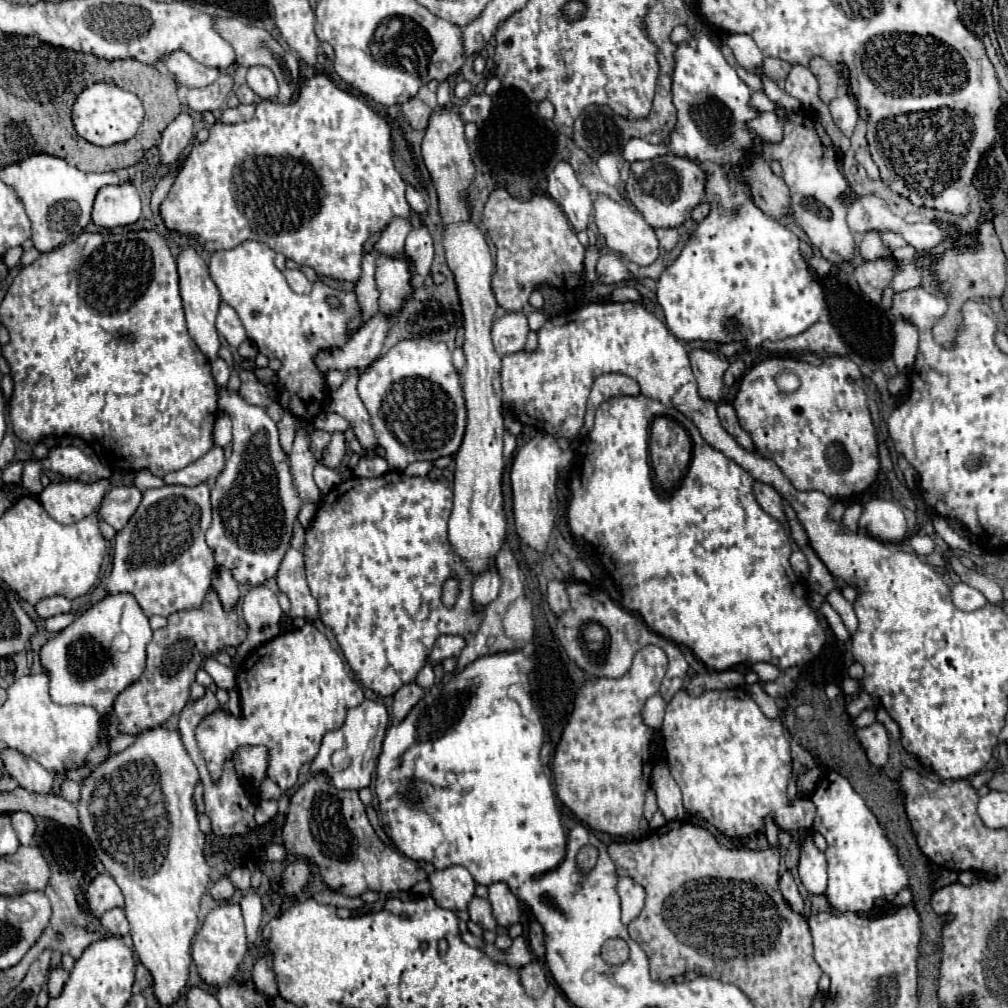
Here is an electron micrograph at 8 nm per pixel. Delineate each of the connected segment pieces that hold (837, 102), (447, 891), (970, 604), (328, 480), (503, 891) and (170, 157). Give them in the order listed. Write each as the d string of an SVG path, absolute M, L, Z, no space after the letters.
M843 93L843 95L839 95L837 99L833 99L833 101L829 103L829 109L831 109L831 115L833 115L835 125L837 125L847 137L851 137L853 131L855 131L857 119L859 119L855 99L853 99L851 95Z
M453 865L441 871L435 871L429 877L431 897L443 909L467 909L469 901L475 897L475 881L465 867Z
M957 583L951 587L951 599L961 611L975 611L987 603L983 593L969 587L967 583Z
M317 464L314 468L313 478L320 491L324 494L329 493L333 487L342 482L336 470L323 467L321 464Z
M499 881L499 883L489 885L489 901L493 905L495 919L503 929L507 929L519 921L519 917L521 917L519 899L511 893L507 883Z
M181 113L175 121L169 123L169 127L163 133L161 145L159 145L159 159L161 165L167 165L173 169L173 165L179 163L185 147L193 141L195 131L193 131L193 119L189 113Z

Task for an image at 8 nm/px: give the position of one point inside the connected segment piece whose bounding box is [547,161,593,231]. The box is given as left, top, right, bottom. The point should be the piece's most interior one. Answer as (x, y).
(563, 185)

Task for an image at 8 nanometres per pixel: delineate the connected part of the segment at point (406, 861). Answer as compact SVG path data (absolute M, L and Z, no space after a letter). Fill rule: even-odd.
M315 773L291 797L283 825L283 845L291 855L315 865L319 877L331 891L347 897L361 897L365 891L383 895L409 891L415 883L427 879L427 873L413 859L381 843L367 819L359 791L337 791L325 773Z

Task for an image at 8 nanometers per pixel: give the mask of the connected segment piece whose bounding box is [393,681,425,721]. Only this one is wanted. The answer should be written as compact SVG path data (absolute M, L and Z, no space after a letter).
M415 681L409 685L403 685L395 695L393 695L393 717L401 721L409 709L423 697L423 687L419 687Z

